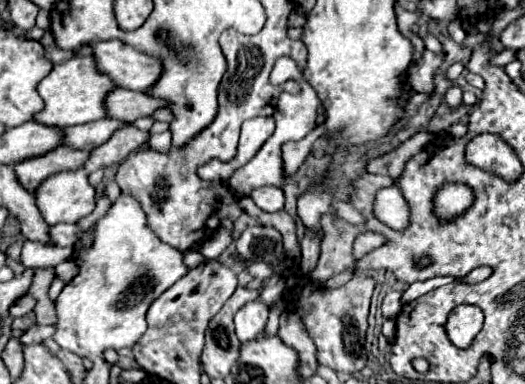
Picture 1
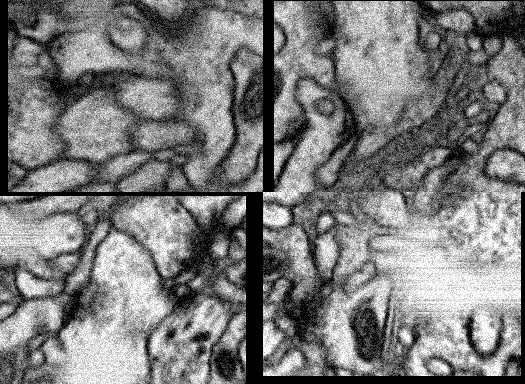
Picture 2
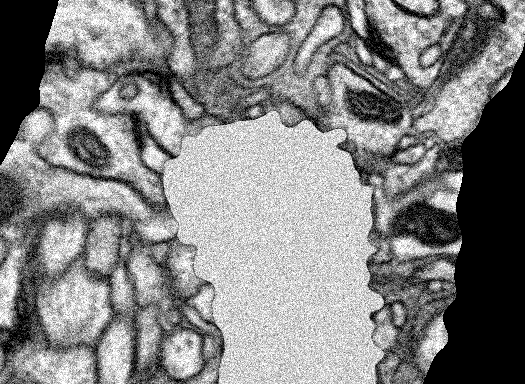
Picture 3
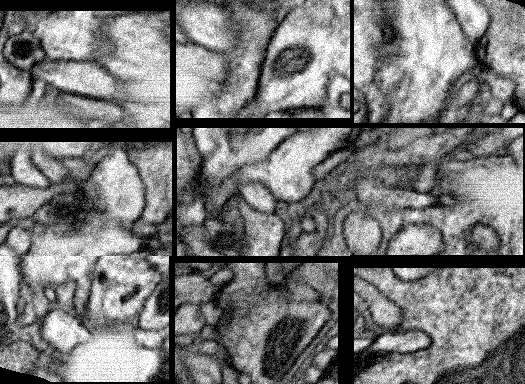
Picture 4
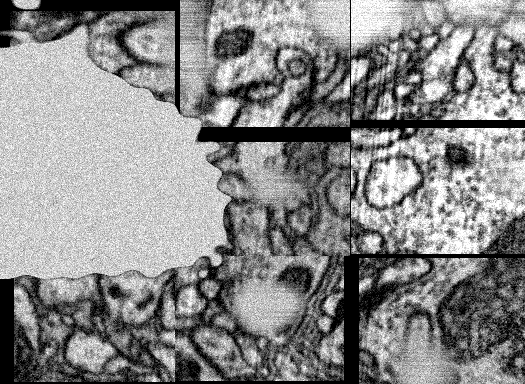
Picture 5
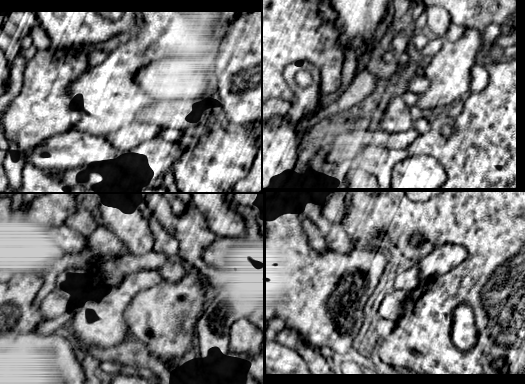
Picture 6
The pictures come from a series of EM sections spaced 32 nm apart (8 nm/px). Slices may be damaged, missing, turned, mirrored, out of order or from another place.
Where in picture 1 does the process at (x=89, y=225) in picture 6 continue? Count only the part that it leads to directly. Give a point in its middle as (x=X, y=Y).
(x=63, y=236)

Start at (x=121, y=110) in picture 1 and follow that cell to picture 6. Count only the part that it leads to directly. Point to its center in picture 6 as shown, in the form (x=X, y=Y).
(x=163, y=114)

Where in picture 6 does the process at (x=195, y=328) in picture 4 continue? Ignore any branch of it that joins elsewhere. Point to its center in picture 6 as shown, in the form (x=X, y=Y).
(x=246, y=337)

